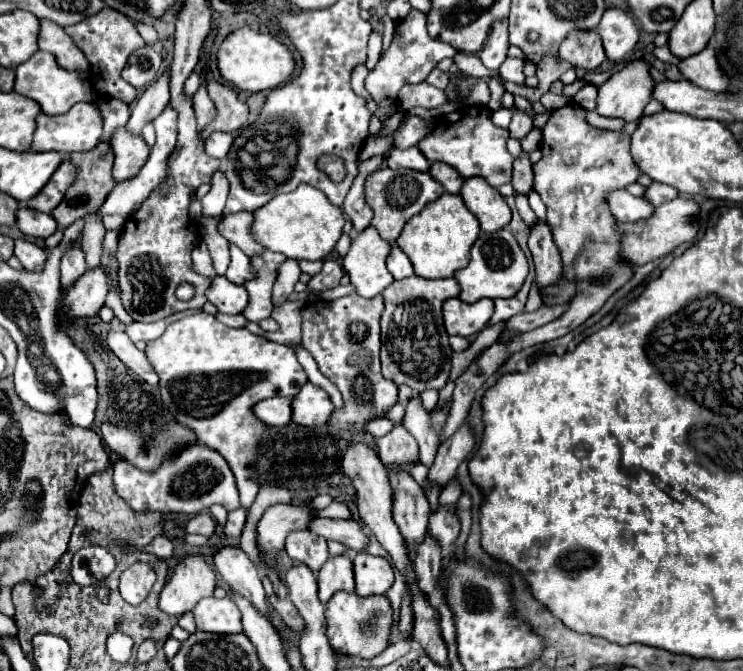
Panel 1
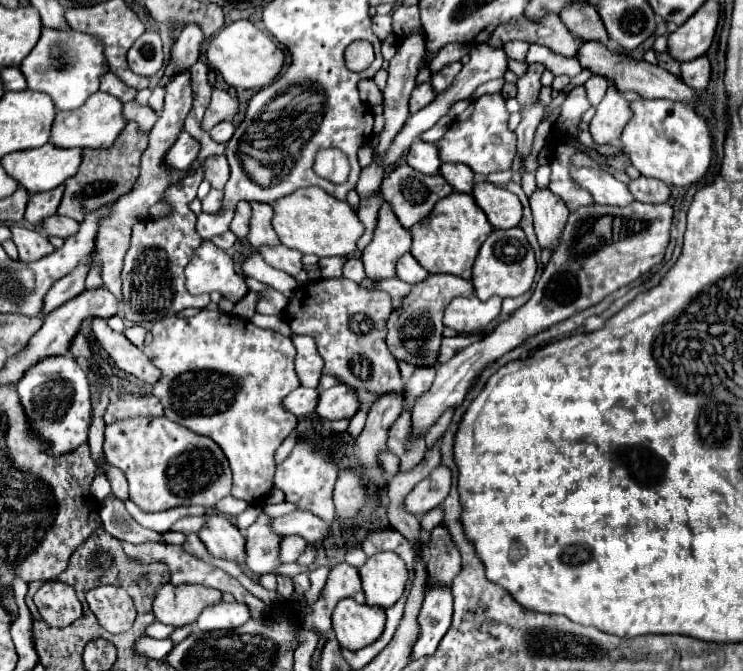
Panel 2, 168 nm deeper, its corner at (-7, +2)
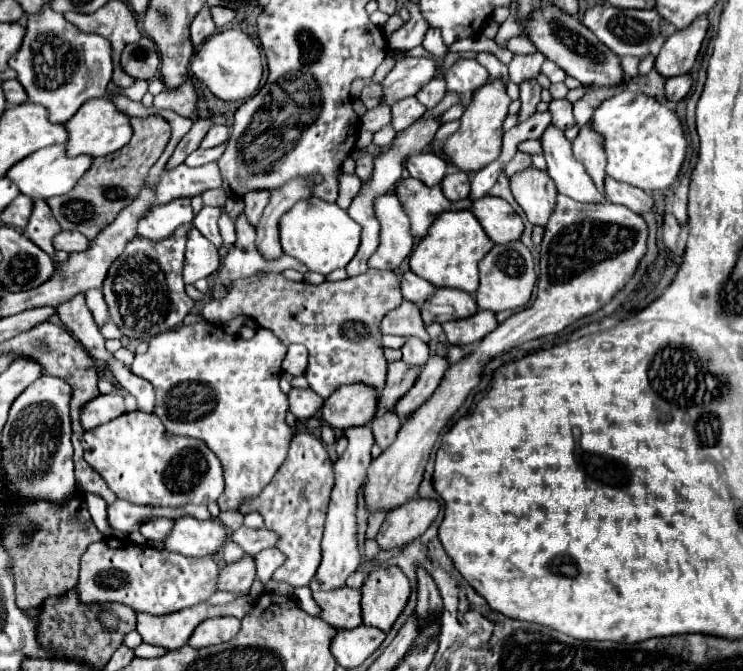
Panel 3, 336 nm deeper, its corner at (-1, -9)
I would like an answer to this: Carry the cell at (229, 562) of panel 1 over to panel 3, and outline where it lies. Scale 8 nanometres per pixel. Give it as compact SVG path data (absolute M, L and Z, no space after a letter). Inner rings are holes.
M181 517L175 521L173 533L165 539L165 549L187 557L213 557L227 541L227 529L217 519L197 521Z

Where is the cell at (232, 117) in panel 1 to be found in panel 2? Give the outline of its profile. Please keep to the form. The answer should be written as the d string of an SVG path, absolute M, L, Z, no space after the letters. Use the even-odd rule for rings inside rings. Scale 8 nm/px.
M213 90L213 98L211 98L211 104L205 112L205 118L201 122L201 130L209 132L215 124L223 122L225 118L233 118L237 114L237 98L229 96L225 90Z

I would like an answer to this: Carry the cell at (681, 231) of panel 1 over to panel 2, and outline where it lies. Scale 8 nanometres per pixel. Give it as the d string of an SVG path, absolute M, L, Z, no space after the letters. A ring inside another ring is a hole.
M637 200L623 208L593 204L571 212L559 244L555 250L551 250L551 258L529 302L499 322L493 330L485 332L483 338L437 368L437 378L433 380L431 388L413 404L411 440L423 438L433 426L433 418L439 420L445 410L457 408L465 400L477 376L503 354L525 344L549 326L559 324L591 306L597 306L603 298L623 286L629 286L647 274L655 264L659 264L669 242L671 218L673 208L669 204L643 204Z

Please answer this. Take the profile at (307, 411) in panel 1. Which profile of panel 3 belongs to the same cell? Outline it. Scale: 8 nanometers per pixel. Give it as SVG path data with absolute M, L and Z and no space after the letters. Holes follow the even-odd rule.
M363 383L343 385L329 399L325 399L321 417L323 421L339 431L349 427L367 425L377 413L377 389Z

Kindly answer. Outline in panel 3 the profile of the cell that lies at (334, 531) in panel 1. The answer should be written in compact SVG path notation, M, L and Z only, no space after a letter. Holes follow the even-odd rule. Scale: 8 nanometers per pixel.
M239 527L237 531L233 531L231 539L235 543L239 543L243 547L243 551L249 553L249 555L257 555L265 547L275 547L277 545L277 535L273 535L273 531L269 531L265 527L263 529Z

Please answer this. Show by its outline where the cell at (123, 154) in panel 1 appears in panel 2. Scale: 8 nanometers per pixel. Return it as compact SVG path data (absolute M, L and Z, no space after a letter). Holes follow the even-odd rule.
M135 100L123 104L123 116L125 116L127 120L135 120L135 122L139 122L139 126L141 126L143 130L153 128L155 120L159 118L159 116L153 112L153 108L151 108L149 104L143 106L143 104L135 102Z

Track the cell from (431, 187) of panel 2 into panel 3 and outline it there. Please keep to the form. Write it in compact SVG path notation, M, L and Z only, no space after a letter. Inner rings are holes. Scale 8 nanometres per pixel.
M407 177L401 179L393 193L401 199L405 213L411 219L411 235L421 239L439 213L451 209L451 201L441 193L441 187L427 187L421 181Z

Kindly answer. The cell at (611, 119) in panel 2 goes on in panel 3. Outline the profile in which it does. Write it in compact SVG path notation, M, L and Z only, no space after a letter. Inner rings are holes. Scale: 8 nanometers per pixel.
M589 123L579 129L577 139L573 141L573 155L579 163L585 165L595 187L603 193L605 151L601 151L601 135L597 135L597 131L593 131L593 127L589 127Z

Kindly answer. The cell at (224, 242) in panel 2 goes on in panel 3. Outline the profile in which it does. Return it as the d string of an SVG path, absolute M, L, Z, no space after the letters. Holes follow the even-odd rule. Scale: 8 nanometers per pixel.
M225 211L219 219L219 229L221 229L221 237L223 237L223 247L231 247L235 243L235 227L233 227L233 221L225 215Z

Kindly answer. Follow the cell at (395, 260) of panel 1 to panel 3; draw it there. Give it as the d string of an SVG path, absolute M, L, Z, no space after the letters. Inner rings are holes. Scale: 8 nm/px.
M413 271L403 273L403 277L401 277L401 293L403 293L405 299L421 305L427 297L433 295L433 291L435 291L435 287L429 281L417 277Z

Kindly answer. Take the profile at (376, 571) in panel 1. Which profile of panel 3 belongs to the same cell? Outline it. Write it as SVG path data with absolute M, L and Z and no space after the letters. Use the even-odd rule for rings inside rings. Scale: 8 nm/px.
M399 567L373 569L361 587L363 623L389 631L411 593L409 579Z

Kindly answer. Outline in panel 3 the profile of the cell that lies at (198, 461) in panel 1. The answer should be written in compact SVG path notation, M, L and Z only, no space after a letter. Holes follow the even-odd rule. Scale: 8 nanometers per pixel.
M125 413L105 425L99 425L97 429L85 431L81 437L83 449L85 449L85 461L105 479L109 489L129 503L137 505L149 505L149 507L181 507L187 503L201 503L207 505L211 501L217 501L223 493L223 471L221 463L215 457L215 453L205 447L199 439L191 437L165 437L165 427L161 419L153 413Z

